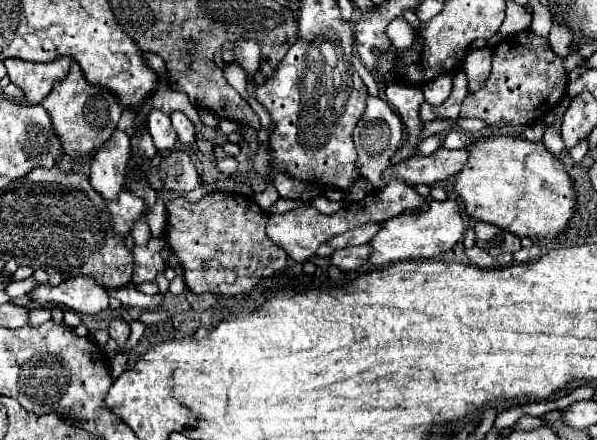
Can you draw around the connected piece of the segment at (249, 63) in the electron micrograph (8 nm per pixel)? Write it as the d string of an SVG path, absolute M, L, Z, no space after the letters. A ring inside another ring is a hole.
M238 40L233 44L233 56L235 64L241 66L249 78L255 78L260 62L259 44L253 40Z

